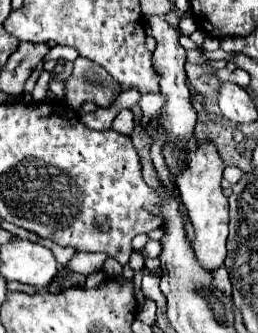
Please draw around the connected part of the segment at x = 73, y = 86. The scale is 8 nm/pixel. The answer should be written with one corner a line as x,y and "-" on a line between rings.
77,57
73,63
71,77
63,81
65,85
65,101
79,109
85,101
93,101
99,107
107,107
119,95
117,87
113,87
113,79
97,67
97,63
89,63
89,59

